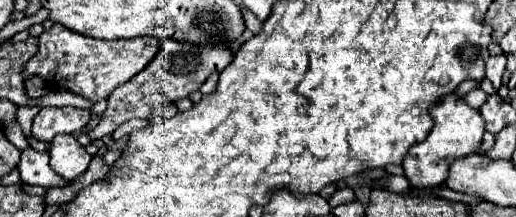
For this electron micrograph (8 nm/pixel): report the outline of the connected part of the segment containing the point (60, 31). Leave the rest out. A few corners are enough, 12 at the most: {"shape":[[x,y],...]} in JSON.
{"shape":[[53,24],[23,80],[91,104],[139,74],[159,40],[97,40]]}

